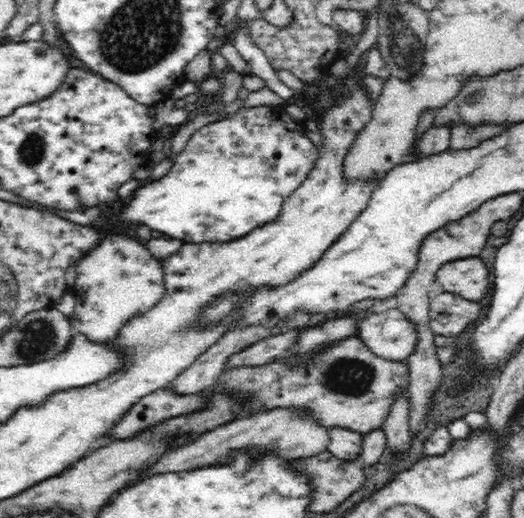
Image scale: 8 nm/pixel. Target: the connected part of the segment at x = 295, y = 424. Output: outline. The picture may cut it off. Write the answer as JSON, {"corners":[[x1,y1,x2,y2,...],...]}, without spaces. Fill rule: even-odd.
{"corners":[[274,408,274,409,265,409,265,411,259,411,259,413,253,413,249,415,245,415,245,417,237,418,233,420,232,422,225,423,222,426,217,427,215,431,209,431,209,433,205,433,205,435,201,435,197,441,193,441,193,443,189,443,189,445,185,445,185,447,174,447,170,451,165,452,158,462,155,462,148,470,141,473,141,475,138,475,137,481,131,481,129,485,133,485,135,482,138,482,139,480,144,480,145,478,149,477,149,475,153,475,153,473,169,473,169,471,189,471,189,469,199,469,199,467,205,467,205,465,211,465,211,463,225,463,225,457,227,457,227,453,231,451,231,449,241,449,241,447,256,447,257,449,274,449,282,459,285,460,297,460,298,458,306,458,311,456,317,456,317,453,321,453,321,451,325,451,329,445,330,442,330,428,322,427,320,423,318,423,318,420,316,417,312,415,308,411,308,409,303,409,303,411,297,412,297,409,294,408]]}

